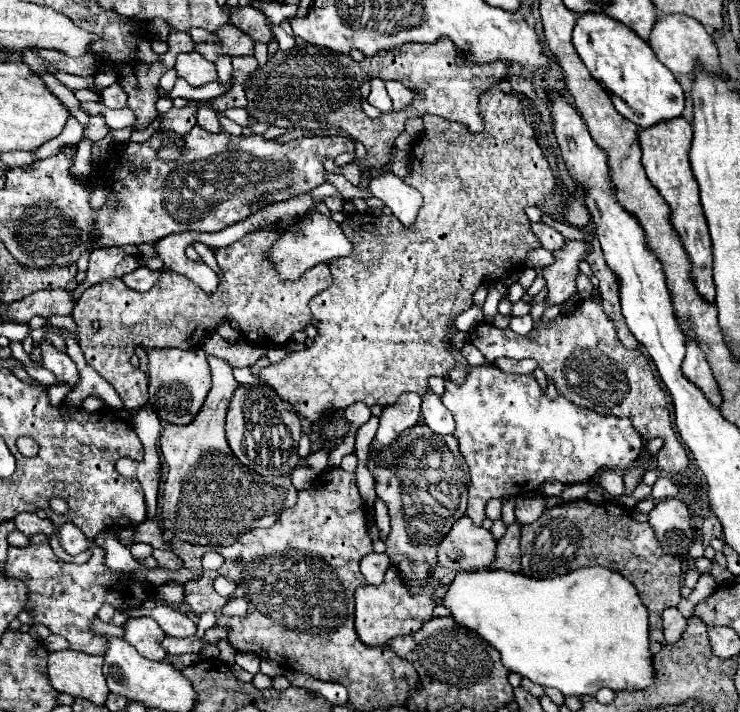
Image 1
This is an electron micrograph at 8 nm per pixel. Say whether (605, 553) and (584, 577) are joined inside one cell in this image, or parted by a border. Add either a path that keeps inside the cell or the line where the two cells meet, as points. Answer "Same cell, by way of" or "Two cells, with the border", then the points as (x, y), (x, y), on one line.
Two cells, with the border (545, 578), (568, 574), (568, 572), (573, 572), (578, 568), (602, 566), (602, 568), (619, 572), (626, 580), (632, 583)

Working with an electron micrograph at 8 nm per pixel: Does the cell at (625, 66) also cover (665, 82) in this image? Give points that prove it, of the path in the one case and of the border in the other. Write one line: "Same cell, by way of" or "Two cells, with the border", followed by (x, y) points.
Same cell, by way of (635, 61), (663, 76)

